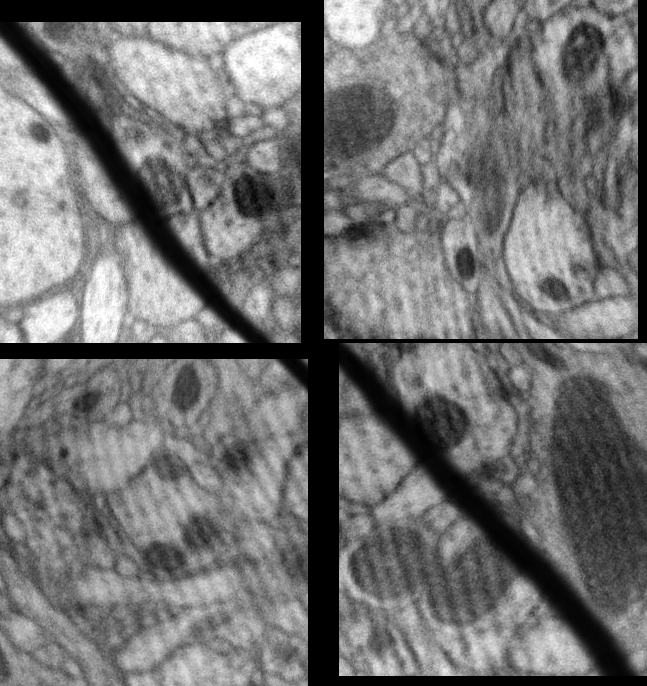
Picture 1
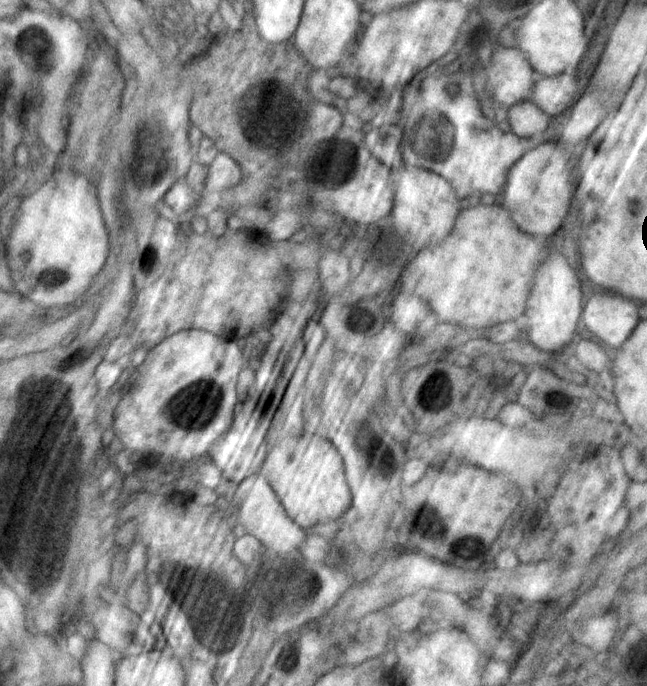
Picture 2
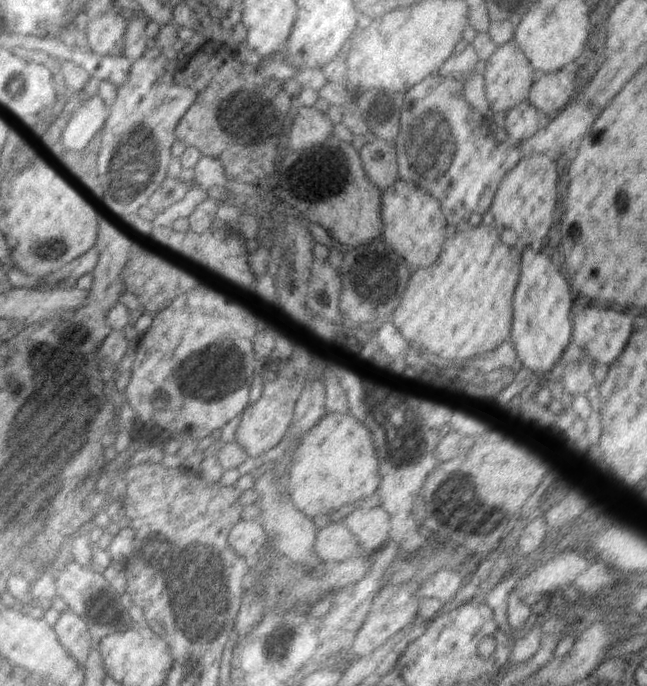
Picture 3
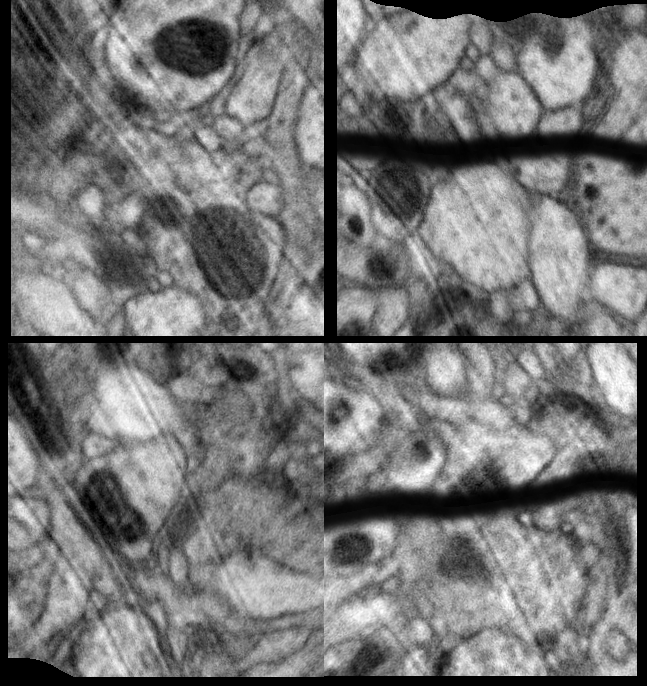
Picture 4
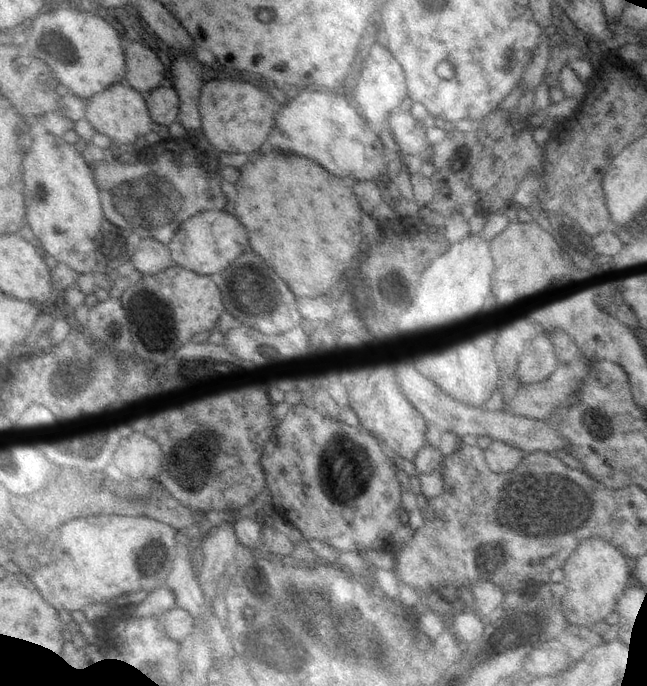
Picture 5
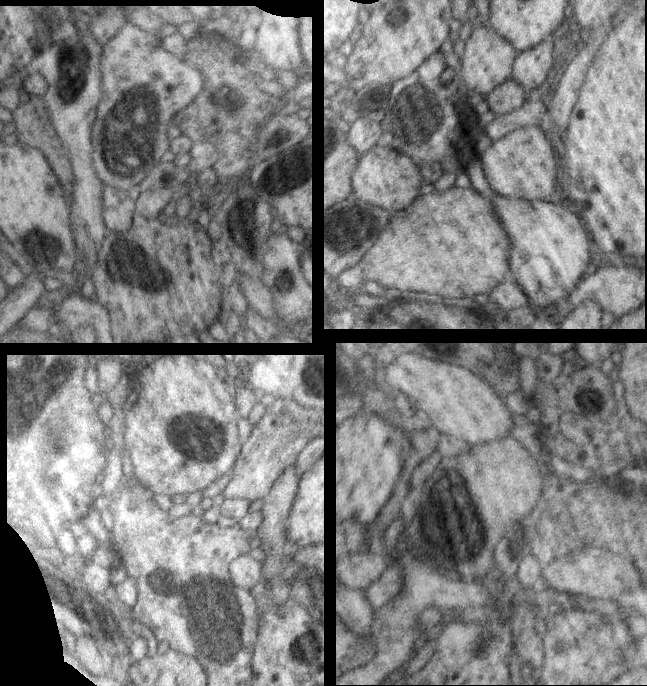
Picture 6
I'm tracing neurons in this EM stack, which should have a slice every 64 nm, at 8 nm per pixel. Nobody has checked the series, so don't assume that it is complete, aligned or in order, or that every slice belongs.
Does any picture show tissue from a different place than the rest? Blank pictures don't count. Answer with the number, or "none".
none

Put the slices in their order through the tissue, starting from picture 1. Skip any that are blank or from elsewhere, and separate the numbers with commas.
1, 2, 3, 4, 5, 6

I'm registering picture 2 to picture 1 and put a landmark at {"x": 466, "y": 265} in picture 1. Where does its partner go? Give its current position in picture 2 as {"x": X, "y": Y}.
{"x": 148, "y": 264}

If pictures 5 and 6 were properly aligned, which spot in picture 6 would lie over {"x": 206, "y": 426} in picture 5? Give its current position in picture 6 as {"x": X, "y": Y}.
{"x": 161, "y": 273}

